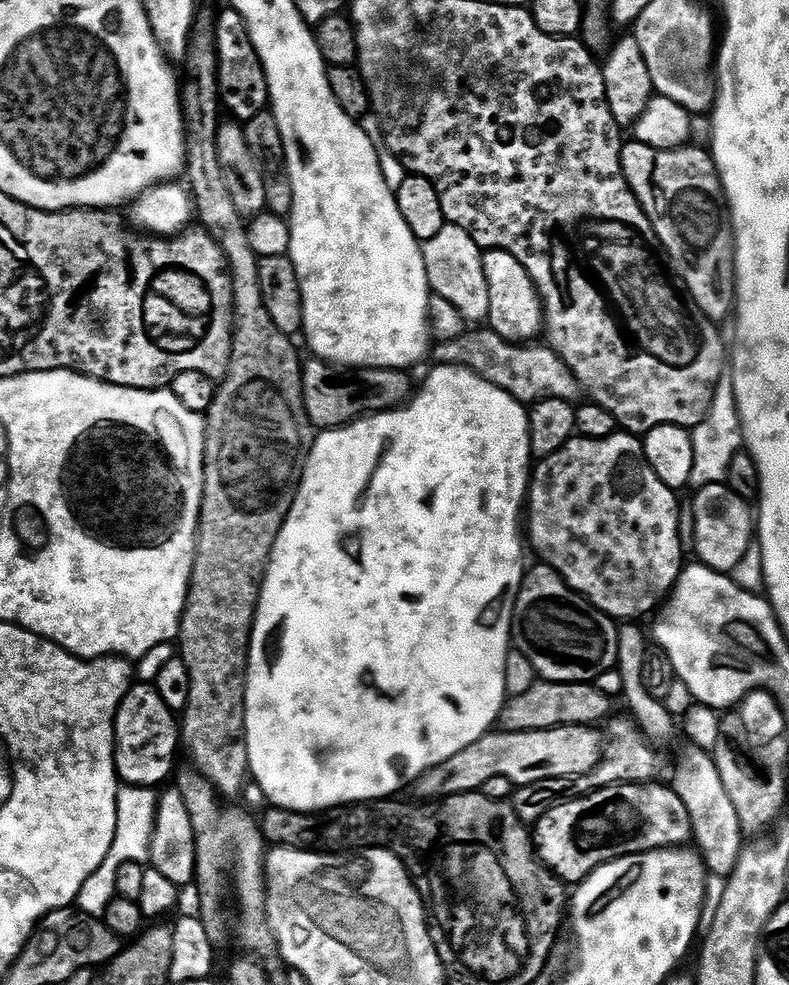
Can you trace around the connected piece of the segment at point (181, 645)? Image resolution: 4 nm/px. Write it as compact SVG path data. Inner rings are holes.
M202 11L195 17L194 31L188 42L186 65L188 64L188 81L182 84L182 103L184 105L184 123L186 125L186 139L188 141L187 167L192 167L192 188L190 195L194 205L195 215L199 223L207 228L212 236L219 241L228 258L228 265L232 269L232 300L234 303L234 337L232 339L232 362L228 367L228 374L219 381L216 390L216 401L208 407L206 413L206 435L204 438L204 497L200 507L200 532L196 535L196 561L192 567L192 581L188 587L188 600L184 603L184 616L180 619L180 634L178 637L178 656L186 662L186 670L190 674L190 698L182 713L182 736L192 750L192 756L196 759L195 767L205 777L212 781L213 785L240 784L249 775L248 770L248 743L244 737L244 686L248 683L248 647L252 641L252 624L256 620L256 607L260 601L260 588L264 584L264 576L268 573L268 560L274 550L274 542L294 506L296 491L300 488L300 480L304 476L304 464L308 461L308 455L312 453L312 447L316 444L318 429L312 425L306 412L304 401L304 370L302 359L296 353L293 337L285 332L280 332L274 322L270 322L270 314L266 314L262 302L262 286L260 285L261 257L250 246L248 227L245 219L237 212L234 206L234 198L230 198L230 189L226 187L226 173L222 170L222 162L218 162L218 146L216 135L222 123L222 101L220 99L220 79L218 78L218 54L216 53L216 38L213 35L216 27L215 15Z

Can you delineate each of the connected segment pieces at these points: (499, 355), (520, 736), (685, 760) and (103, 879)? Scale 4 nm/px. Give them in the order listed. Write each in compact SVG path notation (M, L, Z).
M483 328L480 332L470 332L456 340L439 341L432 356L441 364L466 363L488 381L506 389L523 404L533 404L550 397L569 402L577 401L575 399L582 394L582 386L576 374L570 371L564 360L549 347L534 347L536 346L510 343L492 329Z
M568 725L548 728L546 731L498 730L488 733L478 742L460 750L454 758L425 773L440 780L440 788L432 792L436 800L452 796L456 792L477 791L487 779L494 777L510 778L516 786L552 779L573 780L592 772L602 761L606 740L603 740L598 731L600 730L589 725Z
M695 744L688 745L676 760L674 778L670 786L680 797L691 816L694 840L696 838L707 871L713 876L731 876L740 855L744 851L744 835L741 822L735 813L734 805L727 797L721 775L718 774L715 759L703 748Z
M135 786L121 787L118 794L118 826L114 834L114 846L110 846L110 854L102 866L86 882L80 891L78 901L79 911L91 916L103 917L106 906L110 906L112 897L117 895L116 875L118 866L122 862L138 860L141 862L149 859L152 850L152 836L156 833L156 818L158 815L158 800L151 788L137 788Z

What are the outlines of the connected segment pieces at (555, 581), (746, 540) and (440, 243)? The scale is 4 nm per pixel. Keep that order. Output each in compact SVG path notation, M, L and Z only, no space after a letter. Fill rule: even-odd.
M536 562L536 565L527 569L524 577L524 583L520 585L520 591L516 593L516 607L512 614L512 638L515 647L526 656L533 666L535 675L541 681L553 684L554 682L562 682L563 684L586 684L595 682L604 672L611 672L617 667L617 660L619 658L619 627L617 621L613 620L611 616L607 616L602 610L598 610L590 603L587 598L577 594L568 583L550 565L543 562Z
M727 483L711 484L695 493L696 501L692 504L692 536L696 539L696 552L699 563L713 568L715 572L731 574L734 566L742 562L746 550L754 542L754 508L747 504L741 493L729 488Z
M445 223L442 230L434 238L423 241L424 261L428 275L428 287L435 295L446 298L446 302L454 302L464 315L465 321L487 321L490 310L490 289L487 285L486 270L483 268L484 252L458 226Z

